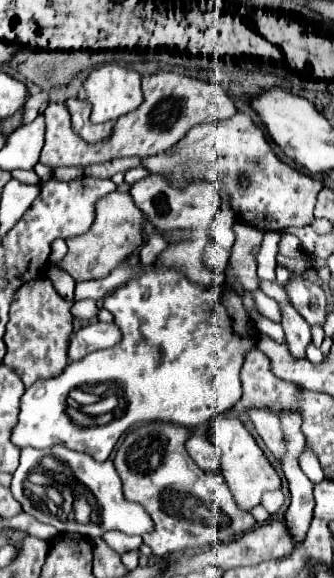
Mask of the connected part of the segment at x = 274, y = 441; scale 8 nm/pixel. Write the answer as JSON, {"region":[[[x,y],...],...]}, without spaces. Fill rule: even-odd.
{"region":[[[249,410],[249,418],[255,424],[257,434],[263,438],[267,448],[273,452],[273,456],[283,458],[283,454],[287,452],[287,448],[285,448],[287,440],[283,436],[279,416],[271,410]]]}

